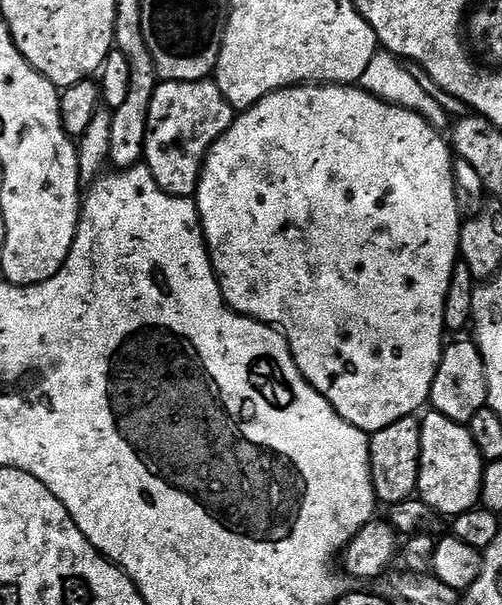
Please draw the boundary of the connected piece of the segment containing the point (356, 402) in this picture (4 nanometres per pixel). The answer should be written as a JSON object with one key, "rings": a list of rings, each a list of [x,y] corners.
{"rings":[[[326,84],[290,86],[265,96],[257,104],[249,107],[248,110],[242,111],[235,121],[231,123],[230,128],[212,144],[207,152],[207,158],[203,161],[203,170],[199,173],[199,183],[195,188],[193,201],[199,213],[199,223],[203,229],[203,239],[211,257],[213,272],[217,276],[227,307],[236,310],[238,314],[243,314],[247,318],[256,318],[259,322],[266,322],[268,326],[278,328],[287,337],[291,355],[301,372],[301,376],[305,376],[307,383],[313,388],[317,388],[317,392],[321,396],[325,396],[325,400],[329,400],[329,404],[333,404],[333,408],[342,418],[349,420],[349,424],[353,424],[353,428],[364,430],[370,436],[381,432],[381,428],[389,428],[389,424],[397,424],[397,420],[418,415],[424,409],[422,406],[426,407],[430,403],[433,380],[437,376],[437,368],[441,364],[441,356],[445,345],[445,337],[443,338],[443,334],[445,335],[447,330],[445,324],[445,296],[449,296],[449,280],[453,280],[455,263],[460,261],[459,227],[461,225],[461,215],[457,208],[453,151],[448,139],[440,131],[436,130],[434,126],[430,126],[420,114],[389,104],[355,84],[350,86],[328,86]]]}

